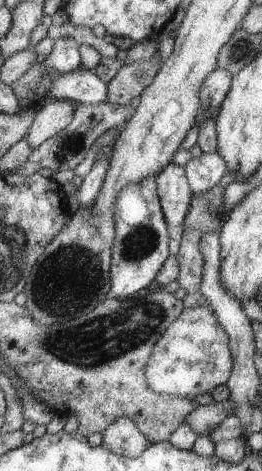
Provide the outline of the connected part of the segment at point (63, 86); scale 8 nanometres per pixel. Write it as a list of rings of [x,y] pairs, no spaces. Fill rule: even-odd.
[[[80,67],[76,71],[61,74],[53,80],[46,94],[47,99],[72,101],[74,104],[107,102],[108,83],[94,71]]]

